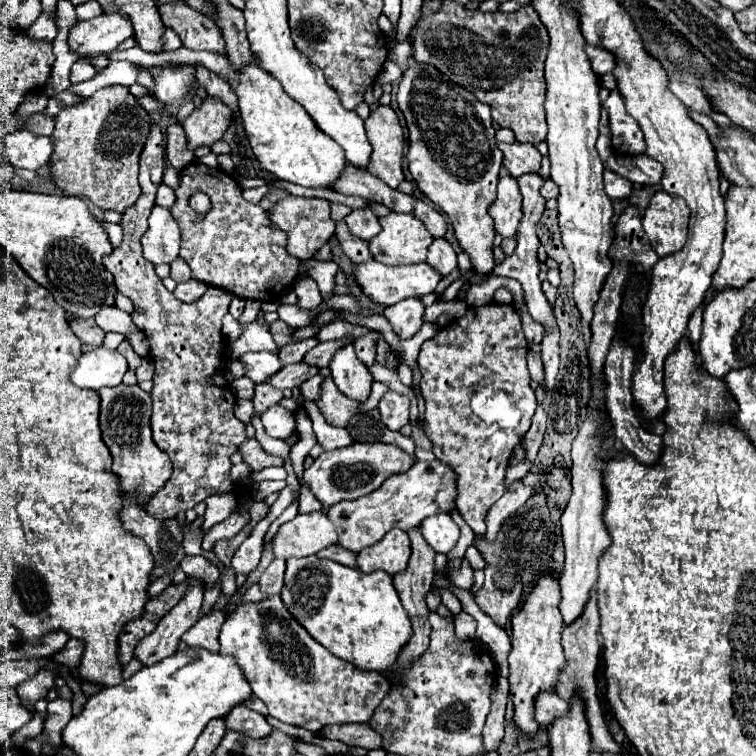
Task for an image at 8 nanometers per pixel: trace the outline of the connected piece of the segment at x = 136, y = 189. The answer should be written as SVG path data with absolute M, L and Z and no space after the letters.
M108 86L104 90L98 90L82 104L66 108L56 116L56 128L52 134L54 152L50 156L52 182L62 190L64 196L84 196L102 210L114 210L122 214L140 196L138 158L148 134L150 134L148 112L138 106L136 98L124 86Z

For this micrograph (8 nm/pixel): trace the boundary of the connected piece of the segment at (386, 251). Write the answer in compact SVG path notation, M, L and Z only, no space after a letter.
M388 214L380 218L382 232L368 242L374 260L388 266L426 262L434 236L426 232L414 214Z

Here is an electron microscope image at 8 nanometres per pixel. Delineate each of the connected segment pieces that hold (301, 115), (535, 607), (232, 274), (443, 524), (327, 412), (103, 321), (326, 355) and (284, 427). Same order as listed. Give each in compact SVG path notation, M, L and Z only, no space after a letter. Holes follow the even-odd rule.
M182 46L174 52L166 52L166 64L204 64L208 70L218 72L230 82L238 94L242 126L256 160L264 170L272 172L280 180L306 188L330 188L330 184L344 170L346 160L342 148L338 148L330 136L314 126L314 120L308 116L308 112L290 96L286 96L286 92L282 92L282 84L264 72L256 60L252 60L240 72L234 72L230 68L228 56L220 56L216 52L196 52Z
M544 572L538 578L536 586L526 596L522 608L518 612L514 612L514 616L512 616L512 634L510 634L512 650L510 650L510 656L508 656L508 662L510 662L510 698L514 702L514 722L524 734L536 734L538 724L534 720L534 698L536 698L538 692L554 690L554 684L556 684L558 674L560 674L560 668L564 664L564 650L562 650L562 644L560 644L562 616L560 616L558 604L560 604L558 578L552 572Z
M194 162L180 172L180 186L174 190L174 194L176 194L176 202L170 208L170 212L178 222L184 238L184 246L180 248L180 258L190 266L194 280L204 282L208 286L226 288L228 292L244 300L250 298L262 302L280 298L294 284L298 276L300 260L286 252L286 232L270 224L268 214L260 204L252 204L242 198L242 188L230 174L226 174L222 168L208 168L204 164ZM196 192L204 192L210 198L212 208L206 214L198 214L190 208L190 196Z
M434 514L420 524L424 540L430 544L430 548L436 554L446 554L454 548L460 530L456 522L450 518L450 514Z
M330 378L324 380L322 384L322 398L318 400L318 408L324 414L326 422L332 426L346 426L348 420L356 414L358 410L358 402L346 398L342 392L338 392L338 388L334 386L334 382Z
M102 308L96 314L96 324L107 332L116 332L123 335L139 331L135 324L132 322L130 314L118 310L118 308Z
M346 336L346 340L332 340L332 342L320 342L316 348L312 348L306 356L304 356L304 362L308 364L316 364L318 368L324 368L330 364L334 352L338 348L342 348L342 344L350 344L354 340L354 336Z
M280 404L270 406L264 414L262 414L262 424L268 436L272 438L286 438L290 436L296 426L294 426L294 416L290 410L282 408Z

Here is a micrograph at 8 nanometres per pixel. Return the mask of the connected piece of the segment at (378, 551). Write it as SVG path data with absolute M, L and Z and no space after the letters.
M390 530L378 544L358 554L358 568L362 572L384 570L390 576L406 570L410 558L410 538L404 530Z

